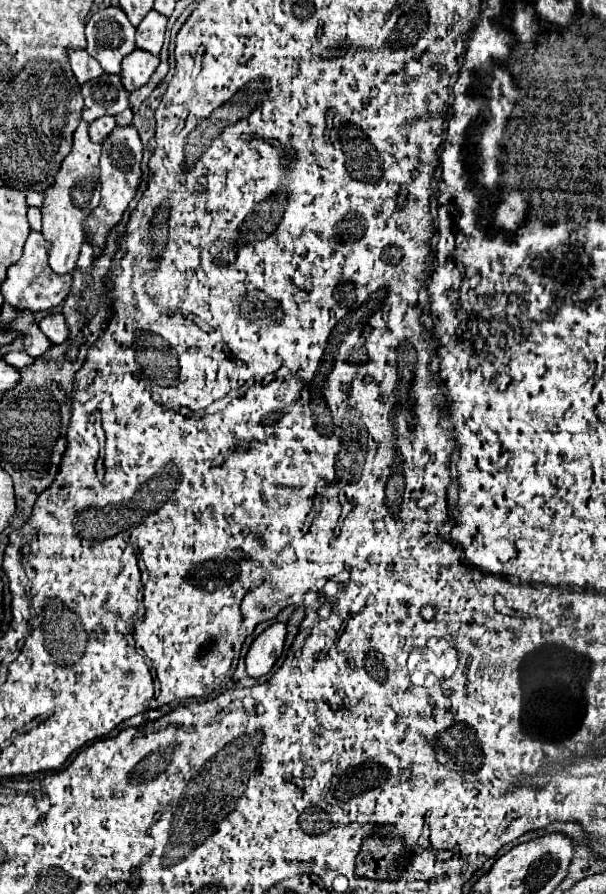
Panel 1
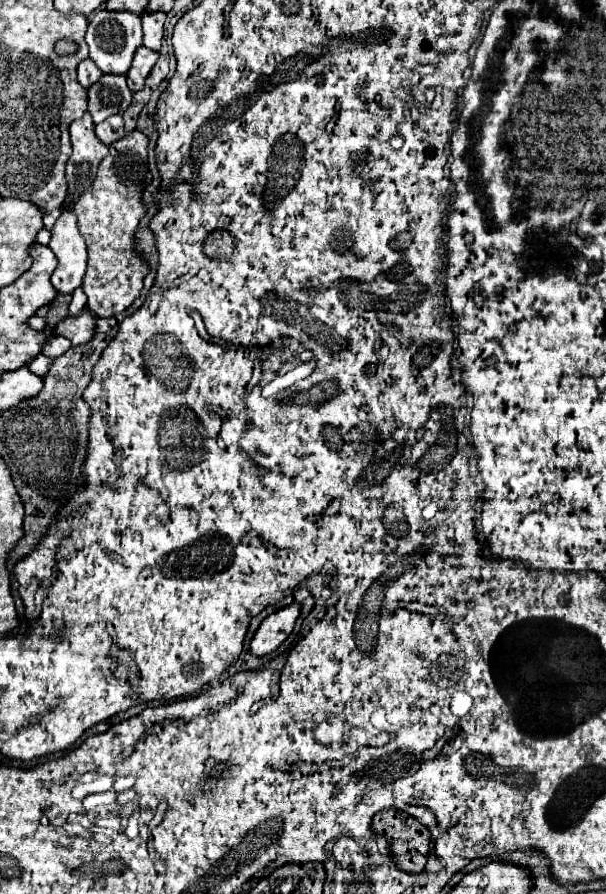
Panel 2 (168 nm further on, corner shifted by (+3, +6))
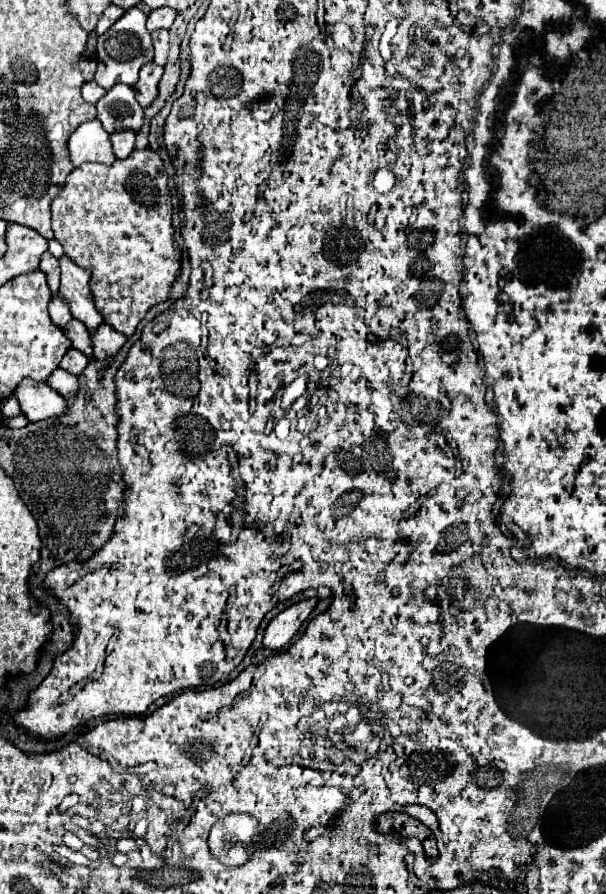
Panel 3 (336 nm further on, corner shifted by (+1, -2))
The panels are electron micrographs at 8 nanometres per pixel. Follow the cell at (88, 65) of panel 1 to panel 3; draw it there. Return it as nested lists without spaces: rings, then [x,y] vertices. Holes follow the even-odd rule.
[[[92,79],[92,81],[86,81],[82,85],[82,97],[88,101],[88,103],[96,103],[106,91],[102,87],[98,87],[98,83]]]

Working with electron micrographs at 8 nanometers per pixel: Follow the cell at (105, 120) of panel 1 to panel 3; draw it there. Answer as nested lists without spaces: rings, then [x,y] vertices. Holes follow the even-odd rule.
[[[116,131],[110,135],[114,155],[118,159],[126,159],[134,149],[134,131]]]

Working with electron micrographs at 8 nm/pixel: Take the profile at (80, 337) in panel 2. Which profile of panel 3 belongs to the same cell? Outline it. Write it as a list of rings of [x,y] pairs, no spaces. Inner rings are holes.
[[[102,323],[102,327],[98,327],[94,335],[90,335],[90,341],[92,341],[92,355],[96,359],[104,359],[108,355],[114,355],[126,343],[126,337],[114,331],[110,325]]]

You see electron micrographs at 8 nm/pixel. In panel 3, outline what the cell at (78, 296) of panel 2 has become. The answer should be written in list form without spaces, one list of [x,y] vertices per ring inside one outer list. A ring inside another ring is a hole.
[[[70,319],[68,325],[64,327],[64,335],[72,341],[72,347],[82,349],[82,353],[86,357],[92,357],[90,355],[90,337],[88,337],[86,327],[82,327],[82,323],[78,323],[76,319]]]

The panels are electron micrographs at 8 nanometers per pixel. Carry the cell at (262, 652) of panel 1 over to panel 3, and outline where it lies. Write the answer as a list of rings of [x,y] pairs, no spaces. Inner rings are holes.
[[[308,599],[308,601],[294,603],[282,613],[278,613],[264,631],[264,647],[282,649],[296,635],[296,631],[300,629],[304,619],[310,615],[314,605],[316,605],[316,599]]]

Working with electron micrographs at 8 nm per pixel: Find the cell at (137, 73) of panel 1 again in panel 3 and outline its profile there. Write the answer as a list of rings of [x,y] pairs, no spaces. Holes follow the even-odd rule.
[[[146,63],[142,65],[142,71],[140,71],[140,79],[138,83],[134,85],[134,91],[136,91],[136,101],[142,105],[142,107],[148,107],[156,93],[158,93],[158,81],[162,77],[164,69],[156,63]]]

